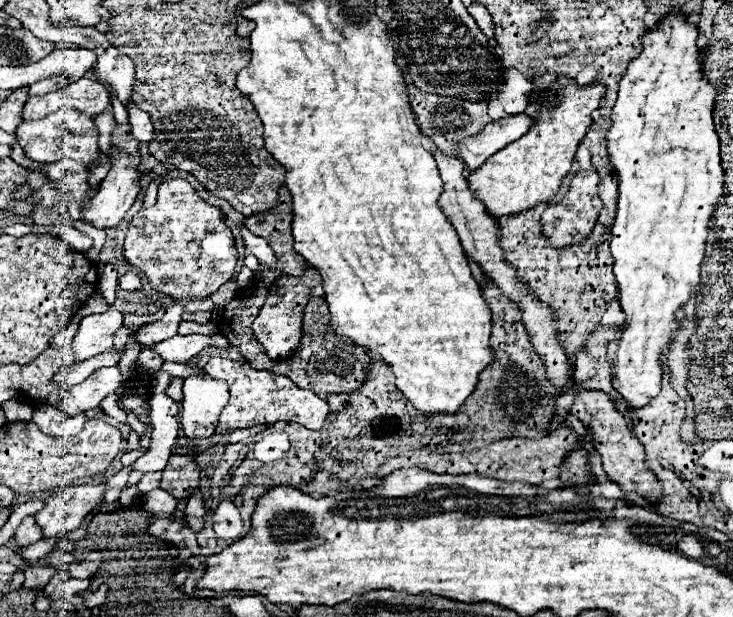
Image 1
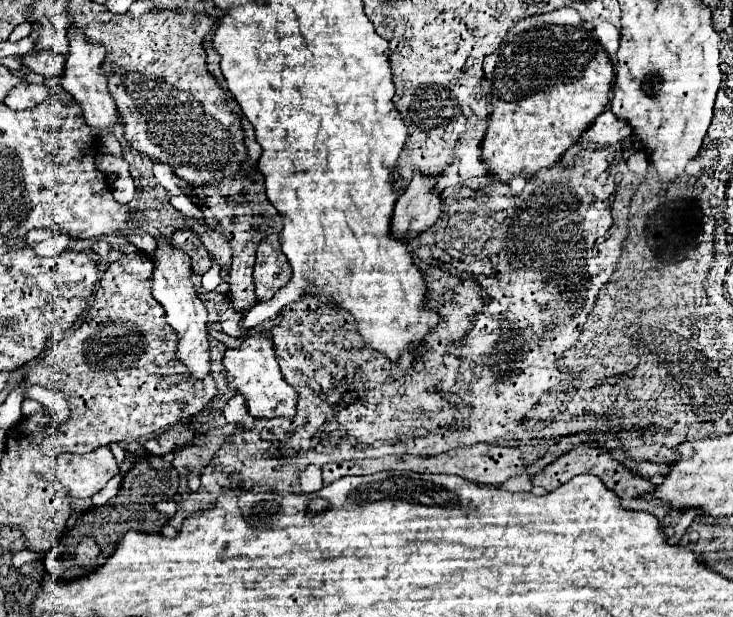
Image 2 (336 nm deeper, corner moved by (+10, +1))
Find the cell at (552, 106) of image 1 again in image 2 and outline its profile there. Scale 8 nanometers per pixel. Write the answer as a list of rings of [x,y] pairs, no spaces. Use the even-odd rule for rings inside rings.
[[[560,8],[560,10],[554,10],[554,12],[548,12],[548,14],[540,14],[540,16],[532,16],[532,18],[526,18],[522,22],[518,22],[510,34],[504,38],[504,42],[498,46],[498,50],[490,56],[484,58],[484,74],[486,74],[486,80],[490,82],[492,90],[492,114],[490,114],[490,122],[488,122],[488,130],[484,134],[484,140],[482,140],[482,160],[486,166],[490,166],[490,176],[498,178],[500,182],[508,184],[512,176],[534,176],[538,170],[542,168],[550,168],[572,144],[576,144],[580,140],[580,134],[586,130],[586,126],[590,126],[590,122],[594,122],[594,118],[606,110],[606,104],[610,100],[610,88],[612,88],[612,80],[614,80],[614,68],[604,52],[604,48],[598,44],[598,40],[594,38],[592,32],[586,32],[582,28],[582,20],[580,20],[580,14],[572,8]]]

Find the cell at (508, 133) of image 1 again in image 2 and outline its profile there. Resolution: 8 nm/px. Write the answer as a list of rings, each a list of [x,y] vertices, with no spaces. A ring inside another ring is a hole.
[[[414,174],[412,182],[400,194],[394,208],[392,234],[396,238],[412,240],[416,234],[428,230],[438,220],[442,212],[440,192],[436,192],[438,178],[438,174]]]

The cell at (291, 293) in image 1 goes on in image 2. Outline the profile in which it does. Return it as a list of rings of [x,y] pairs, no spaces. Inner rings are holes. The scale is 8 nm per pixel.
[[[278,234],[266,236],[256,252],[256,268],[254,268],[254,286],[260,302],[268,302],[282,286],[286,286],[292,278],[292,268],[288,258],[280,250]]]

